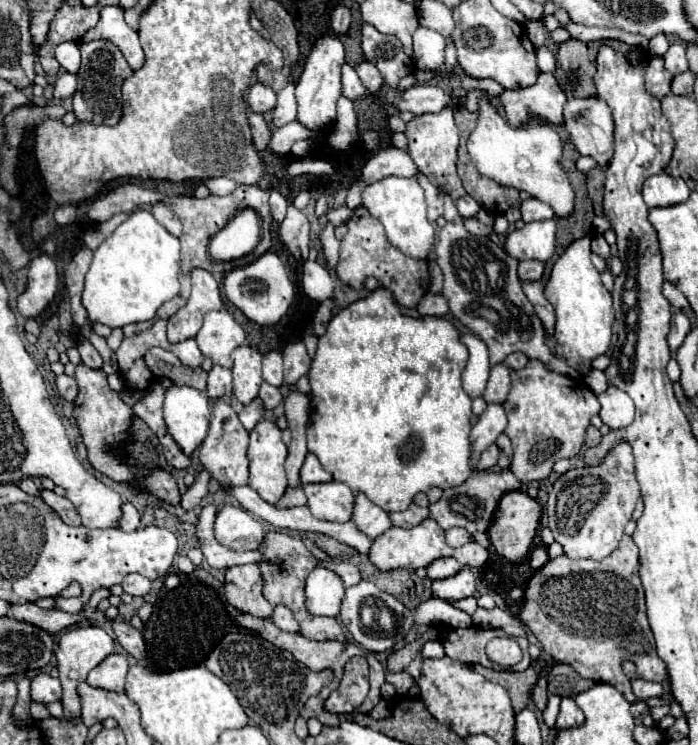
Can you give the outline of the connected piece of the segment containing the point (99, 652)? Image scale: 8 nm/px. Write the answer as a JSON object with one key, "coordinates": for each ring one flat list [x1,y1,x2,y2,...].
{"coordinates":[[87,625,87,627,73,627,73,629,65,631,65,635,59,639,59,645,55,651,57,661,59,661,57,663,59,679,61,679,65,697,71,697,71,689,75,689,77,681,85,681,89,671,95,669,111,653,113,653,113,639,101,627]]}

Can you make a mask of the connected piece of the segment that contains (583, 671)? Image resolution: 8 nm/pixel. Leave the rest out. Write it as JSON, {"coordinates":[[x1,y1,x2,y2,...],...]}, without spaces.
{"coordinates":[[623,535,619,547,603,561,573,561,569,557,557,557,547,561,541,571,535,573,529,581,527,601,519,615,521,623,527,625,541,647,549,647,549,655,559,663,569,663,581,677,593,679,597,683,611,683,623,693,630,703,631,714,635,723,642,723,643,717,650,713,650,707,635,697,628,677,621,669,623,659,631,659,637,665,637,675,647,681,663,683,667,679,665,663,655,653,653,633,645,615,645,593,639,581,639,549,629,535]]}

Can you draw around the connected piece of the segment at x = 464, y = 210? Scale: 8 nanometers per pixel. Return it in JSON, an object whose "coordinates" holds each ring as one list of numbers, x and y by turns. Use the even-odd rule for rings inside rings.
{"coordinates":[[471,195,461,197,461,199,457,201,457,209,459,209,459,215,461,215,463,219,473,219,473,217,477,217,477,213,481,211,479,203,477,203]]}

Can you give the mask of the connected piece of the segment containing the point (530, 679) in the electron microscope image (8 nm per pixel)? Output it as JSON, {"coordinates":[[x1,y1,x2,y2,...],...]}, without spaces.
{"coordinates":[[541,661,531,665,527,671,523,673,513,673,513,671,495,671,495,669,487,669,483,665,471,665,473,669,477,669,477,673,481,673,485,679,493,681,493,683,501,683,501,687,505,687,511,695,513,701,513,709,515,713,519,713,521,709,525,709,529,693,537,681,537,671,541,667]]}

